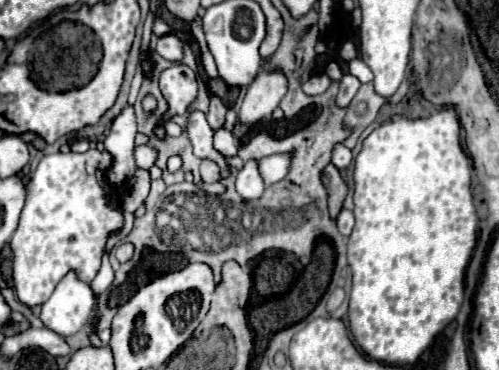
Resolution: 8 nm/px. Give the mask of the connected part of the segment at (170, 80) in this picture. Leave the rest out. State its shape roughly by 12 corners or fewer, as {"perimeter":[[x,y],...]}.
{"perimeter":[[180,62],[158,78],[168,116],[186,114],[198,94],[196,74]]}

